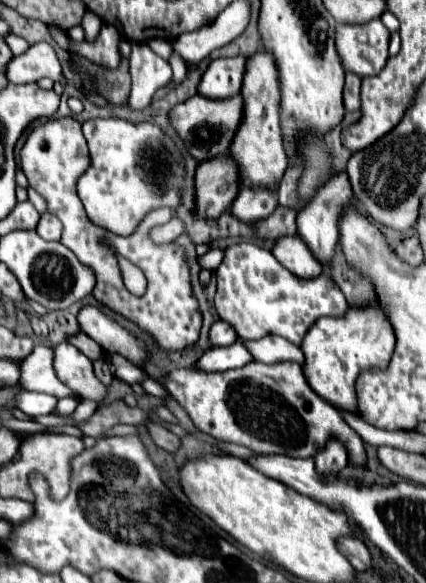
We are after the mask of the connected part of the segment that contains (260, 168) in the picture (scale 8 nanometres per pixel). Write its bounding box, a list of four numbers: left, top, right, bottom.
[230,51,288,187]

